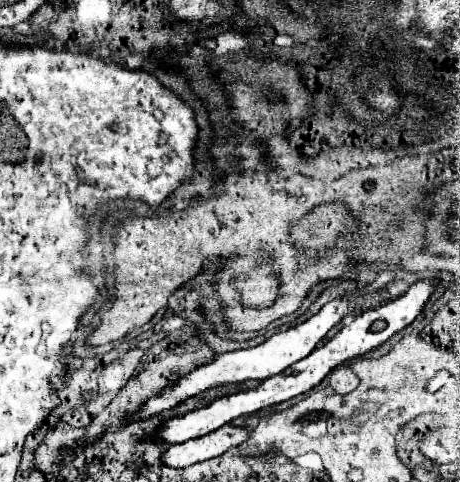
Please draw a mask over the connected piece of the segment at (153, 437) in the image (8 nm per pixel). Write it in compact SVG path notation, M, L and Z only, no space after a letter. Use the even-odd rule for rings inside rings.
M428 279L428 281L418 281L414 283L404 295L400 295L398 299L390 301L390 303L384 303L382 307L376 307L376 309L370 309L370 311L364 311L362 315L354 317L348 325L344 325L344 329L334 337L330 339L324 347L320 349L314 349L308 357L300 359L298 363L290 365L286 371L270 377L270 379L264 379L258 387L254 389L248 389L248 391L240 391L240 393L232 393L232 395L226 395L226 397L220 397L220 399L214 399L210 405L202 407L202 409L196 409L196 411L188 411L184 415L174 415L174 417L168 417L164 419L156 429L154 433L150 433L150 441L154 443L168 443L168 445L174 445L174 443L184 443L188 439L196 439L196 437L202 437L202 435L208 435L212 433L214 429L230 423L232 419L238 419L242 415L250 415L250 413L256 413L260 409L266 409L270 405L278 405L282 401L288 401L296 395L302 395L302 393L308 393L312 391L314 387L320 385L320 381L340 363L344 361L350 361L350 359L356 359L376 347L380 347L384 341L388 341L394 333L398 333L400 329L404 329L406 325L410 325L422 311L424 303L428 301L430 293L434 291L436 287L436 281L434 279Z

